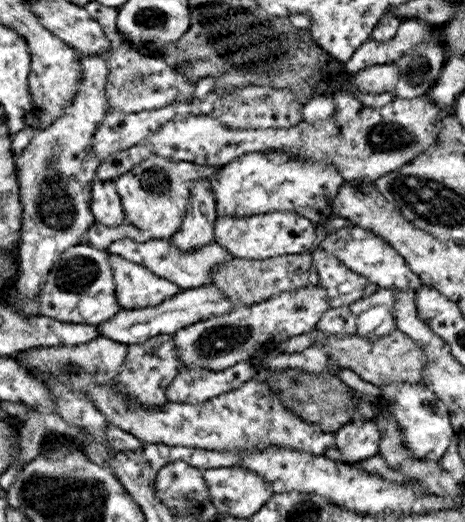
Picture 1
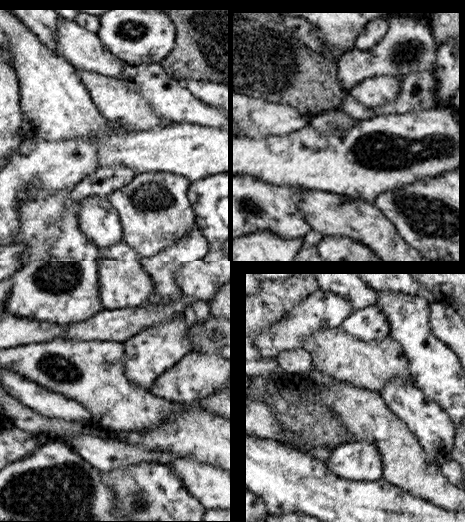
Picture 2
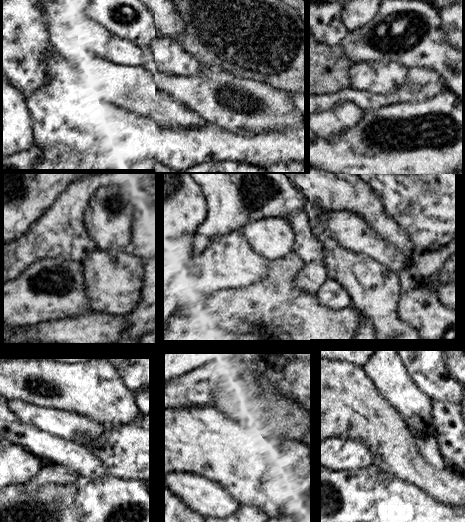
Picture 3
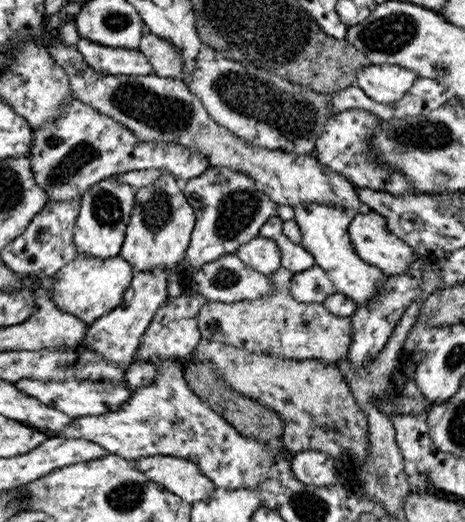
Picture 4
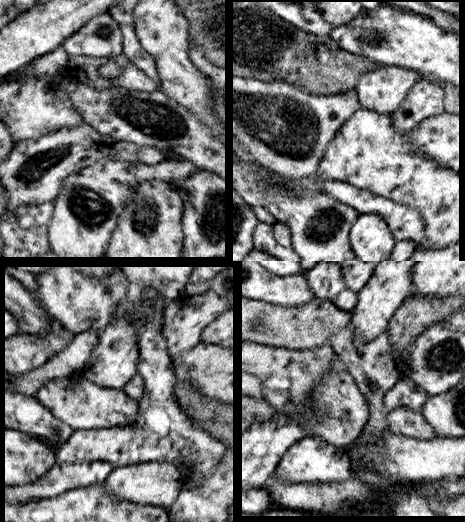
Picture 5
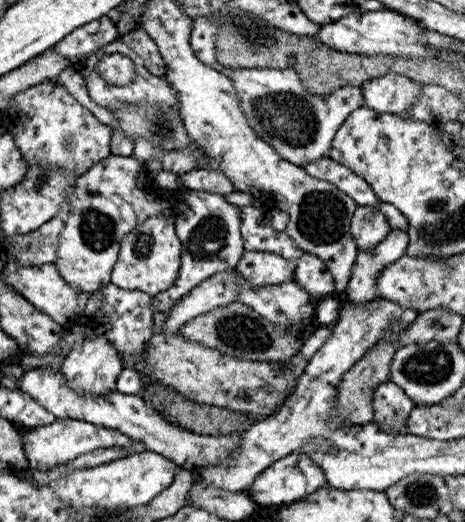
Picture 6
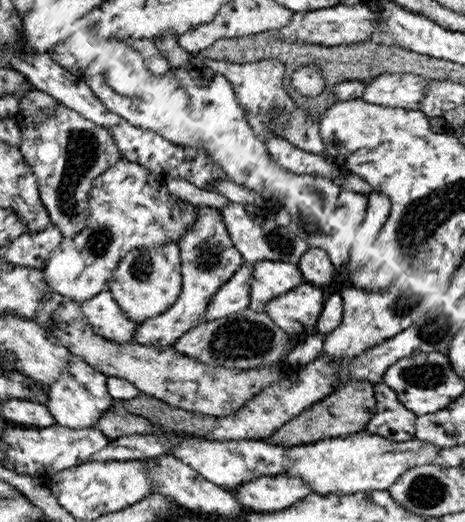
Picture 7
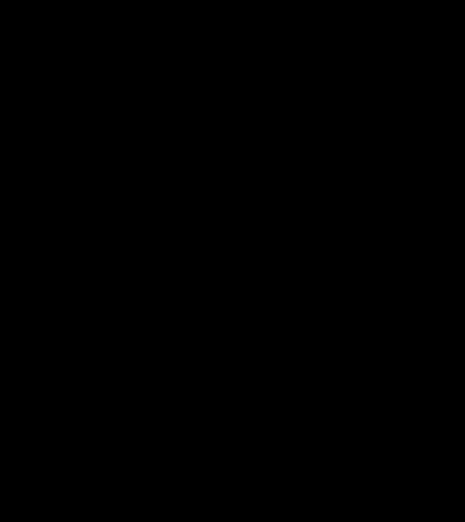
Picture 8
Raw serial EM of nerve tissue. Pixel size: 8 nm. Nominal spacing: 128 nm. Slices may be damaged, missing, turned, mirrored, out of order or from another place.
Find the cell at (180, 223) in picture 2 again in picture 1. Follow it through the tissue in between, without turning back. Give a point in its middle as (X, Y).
(154, 195)

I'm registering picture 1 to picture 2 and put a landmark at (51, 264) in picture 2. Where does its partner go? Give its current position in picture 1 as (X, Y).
(54, 266)

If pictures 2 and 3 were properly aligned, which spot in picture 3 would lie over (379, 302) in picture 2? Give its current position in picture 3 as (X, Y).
(353, 275)

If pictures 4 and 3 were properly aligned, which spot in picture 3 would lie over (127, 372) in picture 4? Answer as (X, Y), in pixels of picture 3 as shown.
(120, 390)

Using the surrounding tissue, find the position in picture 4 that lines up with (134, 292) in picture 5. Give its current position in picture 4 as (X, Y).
(124, 288)

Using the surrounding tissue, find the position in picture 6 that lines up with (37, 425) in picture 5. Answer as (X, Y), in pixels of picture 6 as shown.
(22, 415)

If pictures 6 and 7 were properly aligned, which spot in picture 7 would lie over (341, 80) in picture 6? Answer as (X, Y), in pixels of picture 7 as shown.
(337, 73)

